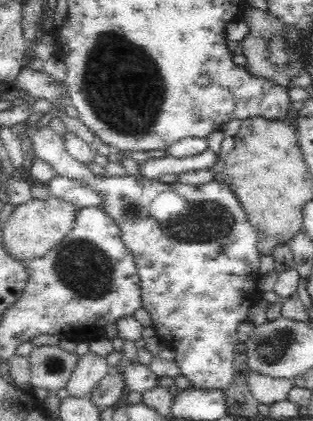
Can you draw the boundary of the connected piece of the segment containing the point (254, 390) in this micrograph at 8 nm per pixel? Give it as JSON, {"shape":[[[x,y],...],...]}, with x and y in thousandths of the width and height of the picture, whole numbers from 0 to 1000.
{"shape":[[[812,884],[799,886],[792,912],[808,943],[840,962],[917,950],[942,917],[936,903],[847,895]]]}

